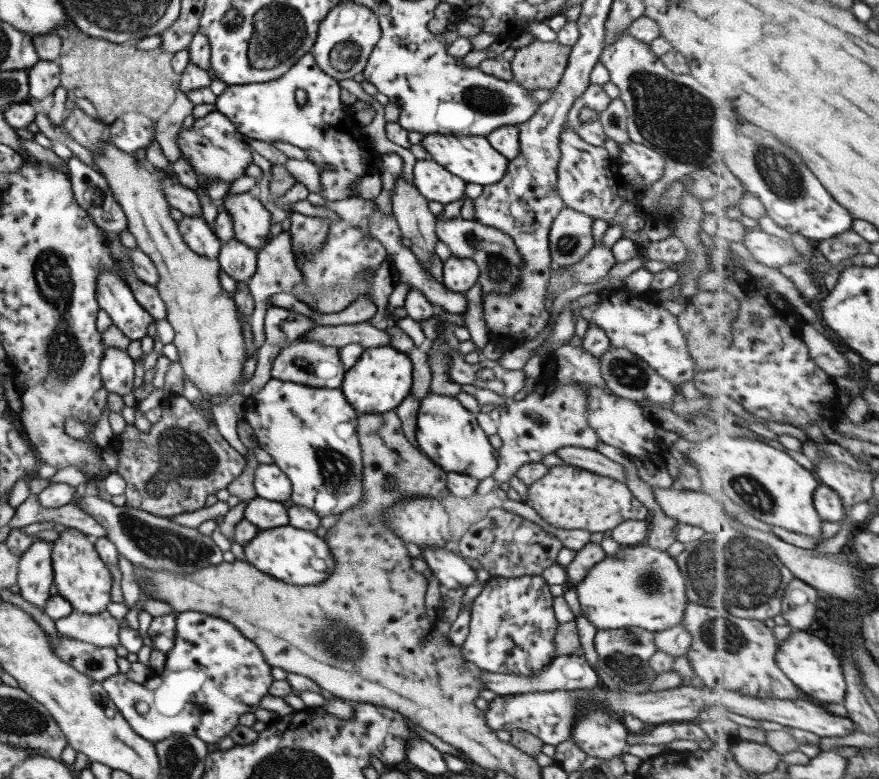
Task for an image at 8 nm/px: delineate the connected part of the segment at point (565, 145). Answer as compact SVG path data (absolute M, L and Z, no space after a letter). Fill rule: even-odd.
M563 125L560 136L561 160L557 169L557 192L565 207L590 216L600 218L609 225L620 207L627 202L630 183L618 170L618 162L604 147L596 147L583 142L576 133Z

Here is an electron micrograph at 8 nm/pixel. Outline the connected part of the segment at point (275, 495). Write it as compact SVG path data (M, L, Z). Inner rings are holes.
M259 464L254 474L254 490L258 497L281 503L291 498L290 479L275 464Z

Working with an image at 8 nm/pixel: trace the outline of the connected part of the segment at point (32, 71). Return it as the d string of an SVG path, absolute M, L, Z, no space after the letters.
M39 59L27 70L29 80L29 101L44 99L53 94L61 84L60 65L57 61Z

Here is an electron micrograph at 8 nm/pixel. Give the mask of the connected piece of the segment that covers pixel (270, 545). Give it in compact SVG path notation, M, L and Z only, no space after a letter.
M289 524L259 529L258 535L254 535L243 548L246 562L260 572L295 585L317 585L336 567L334 556L324 539L318 537L314 531L294 528Z

